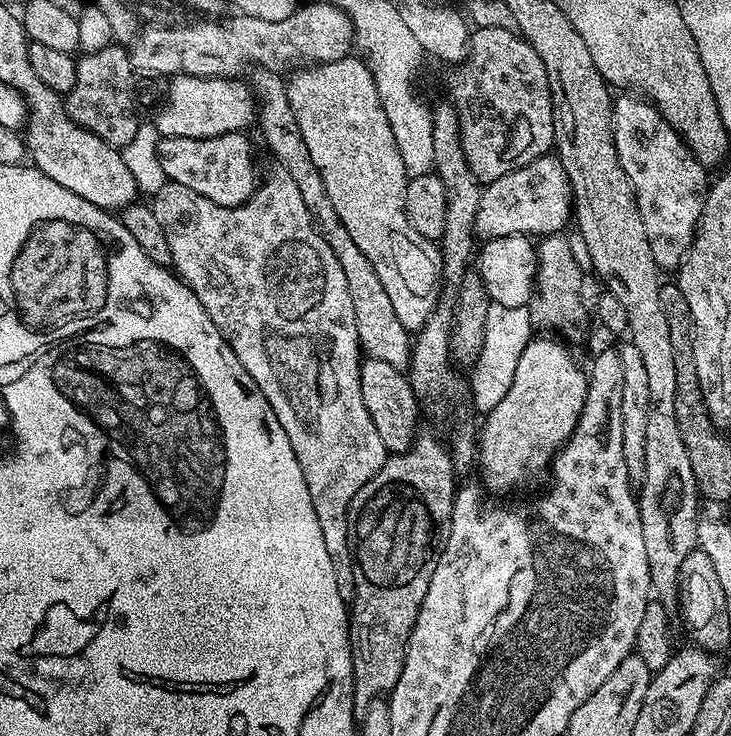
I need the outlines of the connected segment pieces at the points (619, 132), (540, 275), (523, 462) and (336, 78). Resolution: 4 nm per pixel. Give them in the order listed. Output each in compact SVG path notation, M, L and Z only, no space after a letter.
M636 94L615 97L612 105L612 133L614 146L618 150L618 162L622 162L622 170L626 170L626 178L630 178L632 189L638 202L638 210L642 214L642 226L646 226L646 238L650 242L650 254L654 254L654 262L661 270L679 269L686 250L696 232L696 223L702 214L704 193L710 183L704 177L705 165L688 149L687 142L674 131L670 122L662 118L655 104Z
M551 232L536 244L536 279L532 281L532 297L526 307L533 329L547 330L572 341L583 334L588 316L590 320L590 308L584 305L584 272L566 237L564 232Z
M540 334L529 340L526 350L522 350L522 358L518 358L518 367L514 369L514 378L510 382L510 390L506 390L506 398L502 398L502 402L498 402L498 406L494 406L483 417L484 428L482 424L478 432L478 472L480 468L484 475L483 487L489 493L512 492L527 480L534 479L539 472L547 473L556 459L556 453L570 438L586 402L588 378L585 369L580 369L579 362L572 357L567 346L563 339L548 334Z
M349 54L343 56L341 60L331 60L325 64L297 67L287 77L286 83L290 98L290 110L294 110L294 119L298 122L298 130L302 130L302 142L306 142L306 151L310 153L310 159L314 162L318 175L326 185L326 195L330 198L330 206L334 206L334 214L338 214L338 218L342 218L342 226L346 226L350 238L354 238L358 250L362 250L362 254L366 254L366 258L370 258L370 266L374 266L374 274L378 274L378 278L381 279L382 286L385 287L386 294L389 295L390 302L394 306L394 314L398 314L398 322L402 322L402 326L406 326L406 330L410 334L419 332L426 322L426 318L430 318L430 314L442 299L444 267L437 241L427 240L422 234L418 234L418 230L414 230L414 226L410 226L410 218L404 212L406 186L410 177L402 162L402 153L398 150L398 142L394 142L394 130L390 130L390 121L386 119L386 110L382 110L382 98L378 98L378 90L374 86L374 80L367 64L355 55Z

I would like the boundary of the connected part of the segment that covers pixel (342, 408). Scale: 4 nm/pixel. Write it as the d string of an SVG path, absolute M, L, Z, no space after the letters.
M284 168L273 169L265 180L263 177L257 183L253 196L237 208L218 206L210 198L171 182L158 189L151 197L150 206L158 222L162 222L166 242L170 242L175 271L194 290L198 302L206 306L206 314L210 314L220 333L228 339L234 354L238 354L238 362L246 366L250 378L254 378L258 390L270 402L278 422L282 422L282 430L286 430L286 438L294 446L298 466L302 466L330 562L334 562L338 594L350 602L354 598L354 570L352 547L348 545L348 507L354 494L378 474L390 453L382 446L366 402L362 402L362 349L346 274L342 274L334 250L330 250L313 224L294 178Z

